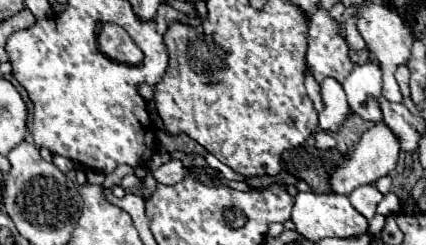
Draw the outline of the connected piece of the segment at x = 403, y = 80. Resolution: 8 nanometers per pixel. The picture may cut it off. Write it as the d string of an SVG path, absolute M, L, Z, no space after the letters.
M399 65L399 67L397 67L395 79L397 79L399 87L401 87L403 97L409 97L409 69L407 69L407 65Z

